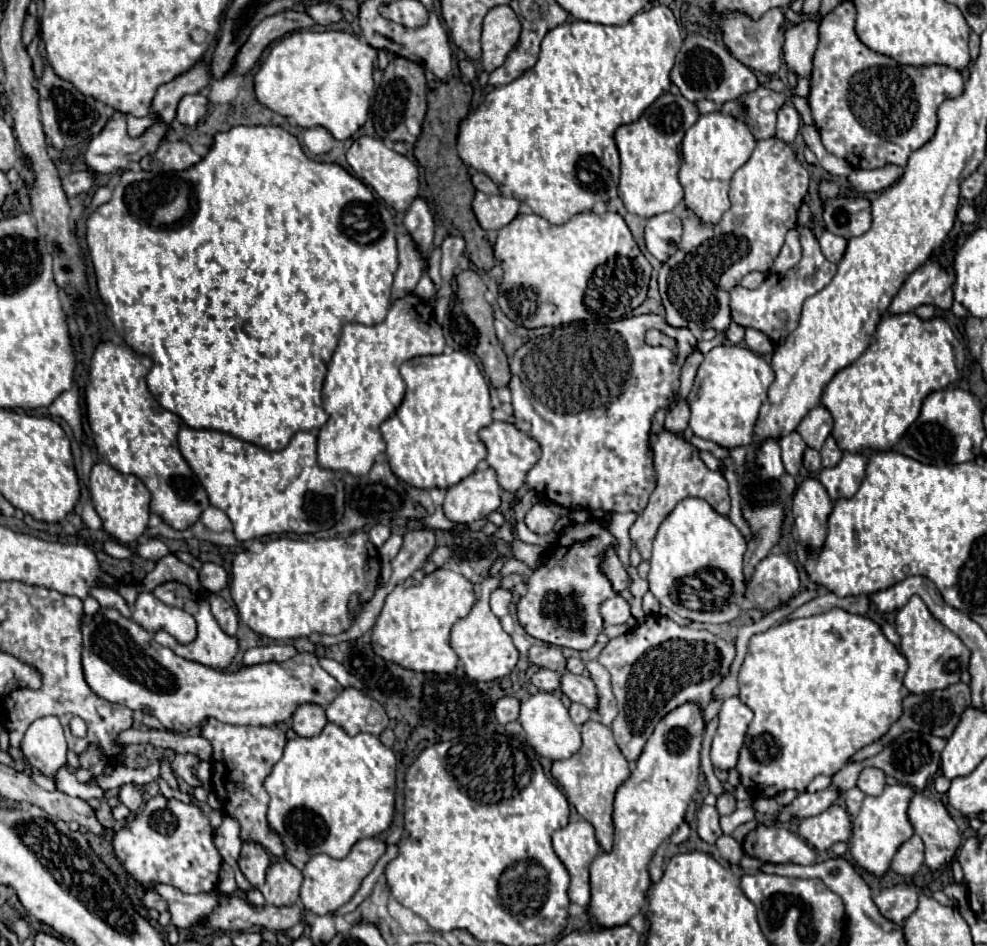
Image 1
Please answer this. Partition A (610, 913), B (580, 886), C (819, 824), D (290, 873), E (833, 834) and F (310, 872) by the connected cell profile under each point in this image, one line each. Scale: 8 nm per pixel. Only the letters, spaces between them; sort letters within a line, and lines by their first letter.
A
B
C E
D
F

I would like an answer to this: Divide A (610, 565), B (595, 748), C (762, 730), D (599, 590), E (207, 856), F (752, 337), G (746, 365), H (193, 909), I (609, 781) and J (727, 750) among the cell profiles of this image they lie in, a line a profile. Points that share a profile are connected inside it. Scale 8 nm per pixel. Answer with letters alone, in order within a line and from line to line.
A
B I
C
D
E
F
G
H
J

